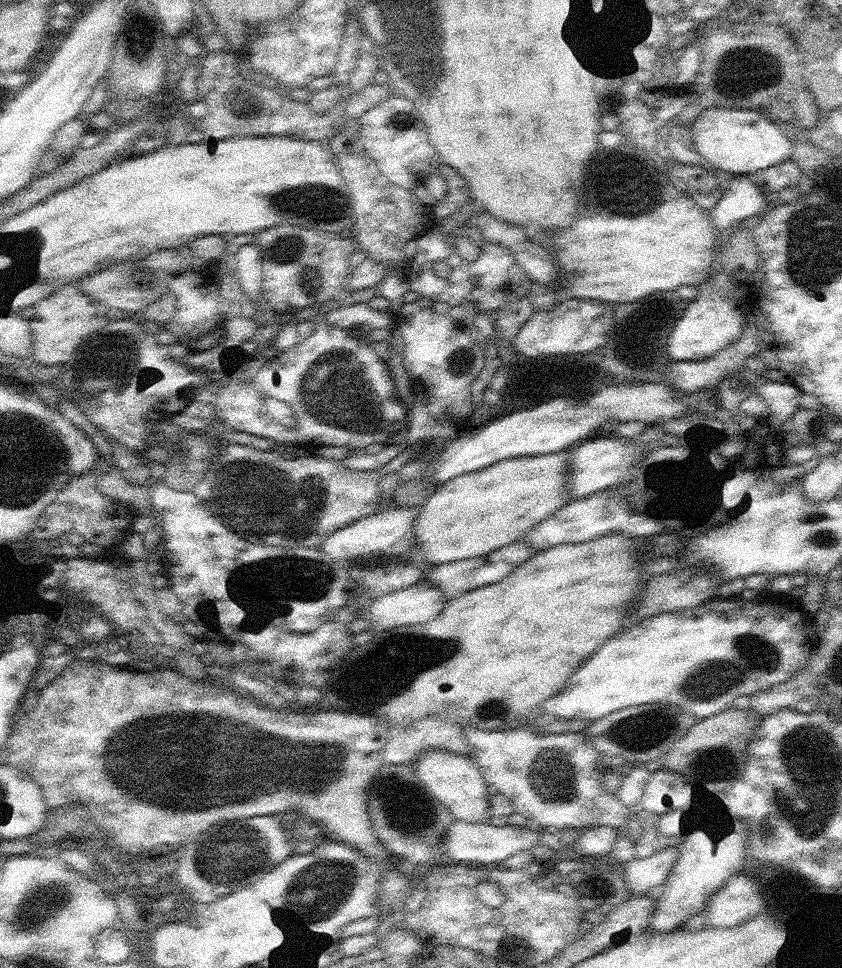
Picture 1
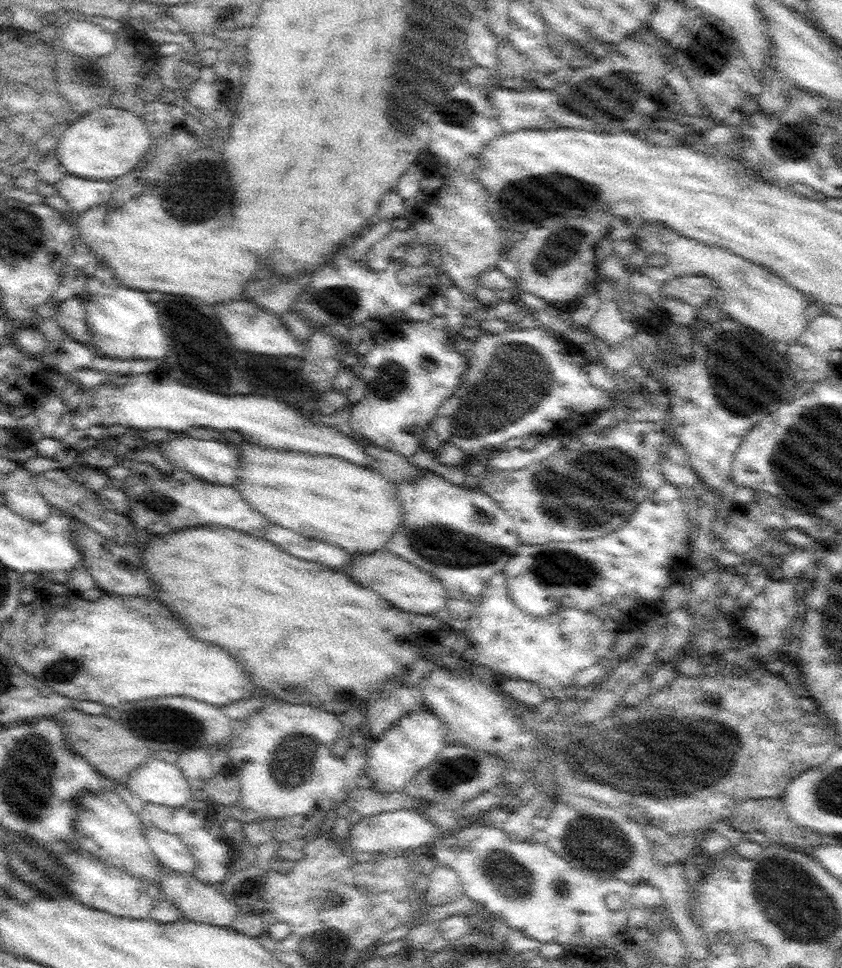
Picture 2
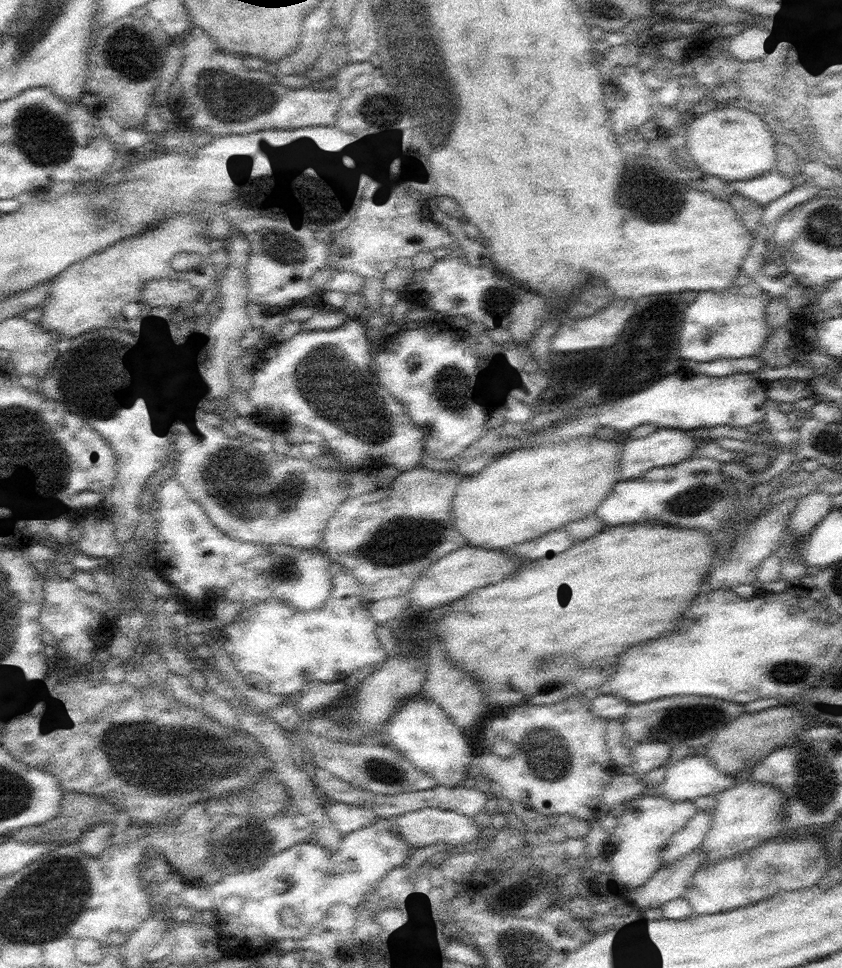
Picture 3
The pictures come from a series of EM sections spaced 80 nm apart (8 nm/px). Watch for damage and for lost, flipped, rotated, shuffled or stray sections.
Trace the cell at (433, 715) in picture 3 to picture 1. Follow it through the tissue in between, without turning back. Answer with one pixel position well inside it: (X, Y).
(453, 778)

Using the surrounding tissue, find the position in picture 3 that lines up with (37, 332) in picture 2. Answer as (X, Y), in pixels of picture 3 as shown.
(804, 332)

